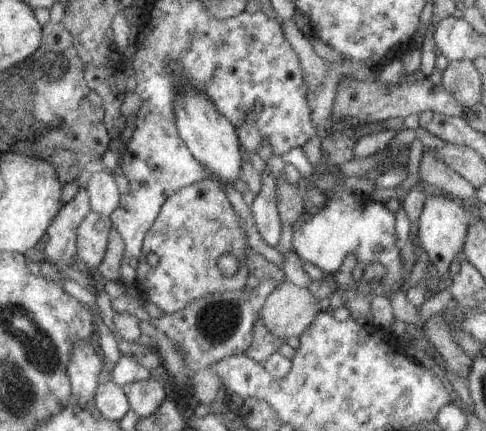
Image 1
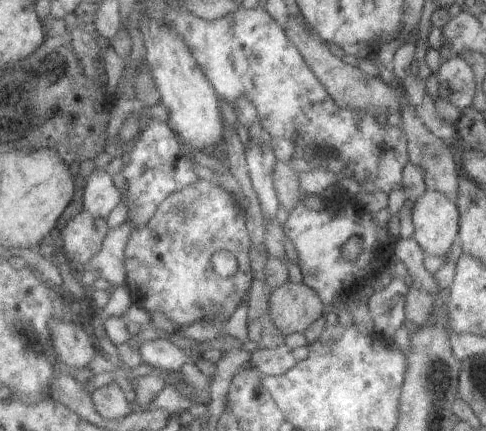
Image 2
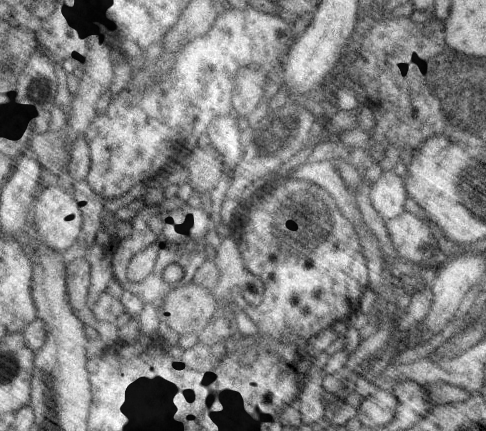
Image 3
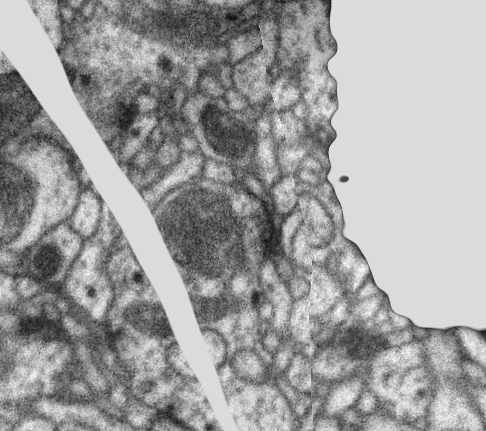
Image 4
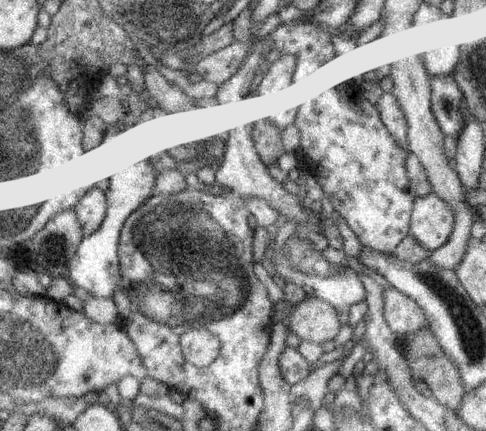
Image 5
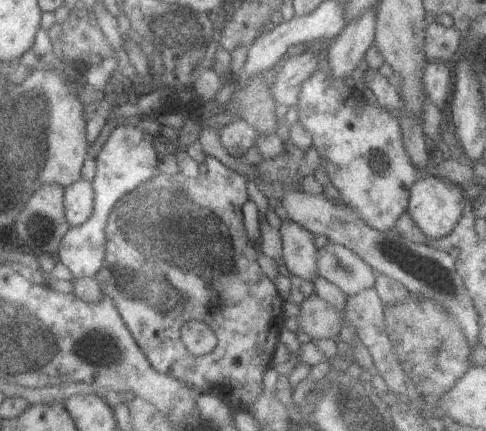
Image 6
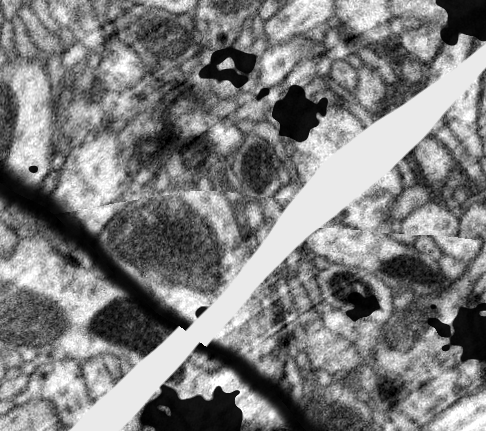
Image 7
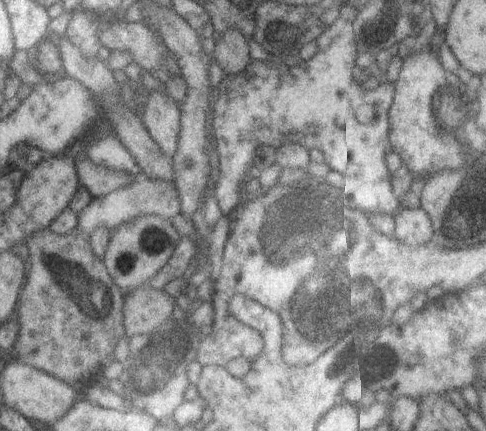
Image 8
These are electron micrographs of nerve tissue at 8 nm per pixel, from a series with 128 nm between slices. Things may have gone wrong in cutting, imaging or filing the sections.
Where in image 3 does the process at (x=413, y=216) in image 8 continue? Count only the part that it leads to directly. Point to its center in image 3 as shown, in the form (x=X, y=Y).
(x=386, y=196)

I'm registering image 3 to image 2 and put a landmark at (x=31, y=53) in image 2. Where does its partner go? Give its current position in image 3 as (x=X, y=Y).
(x=454, y=53)

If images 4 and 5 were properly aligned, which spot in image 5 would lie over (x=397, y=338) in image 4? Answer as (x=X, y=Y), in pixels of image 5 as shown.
(x=386, y=368)

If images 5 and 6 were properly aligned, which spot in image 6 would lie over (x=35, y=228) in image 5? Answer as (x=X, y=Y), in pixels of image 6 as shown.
(x=30, y=215)

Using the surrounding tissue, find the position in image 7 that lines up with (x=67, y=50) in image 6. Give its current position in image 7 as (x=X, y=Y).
(x=32, y=54)

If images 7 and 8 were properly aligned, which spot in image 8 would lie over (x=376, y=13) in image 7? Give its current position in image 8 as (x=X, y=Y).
(x=82, y=2)

